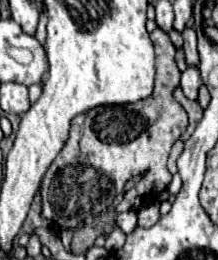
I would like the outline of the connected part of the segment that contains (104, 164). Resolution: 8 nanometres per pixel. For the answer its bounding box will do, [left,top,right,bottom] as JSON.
[41,27,187,229]

